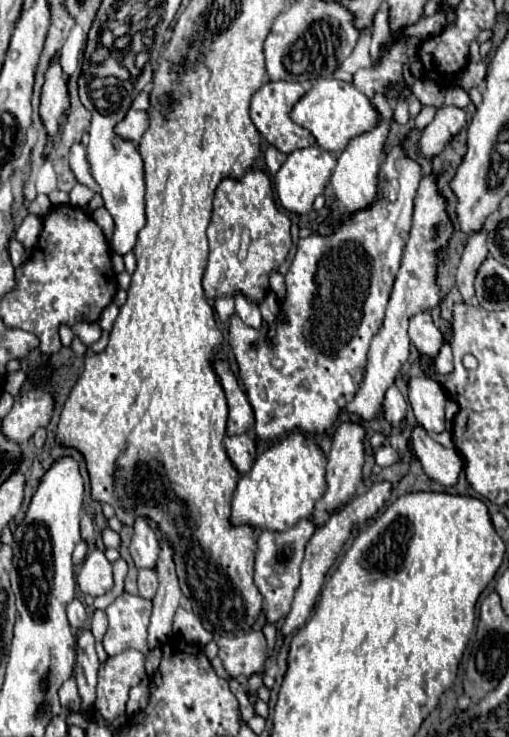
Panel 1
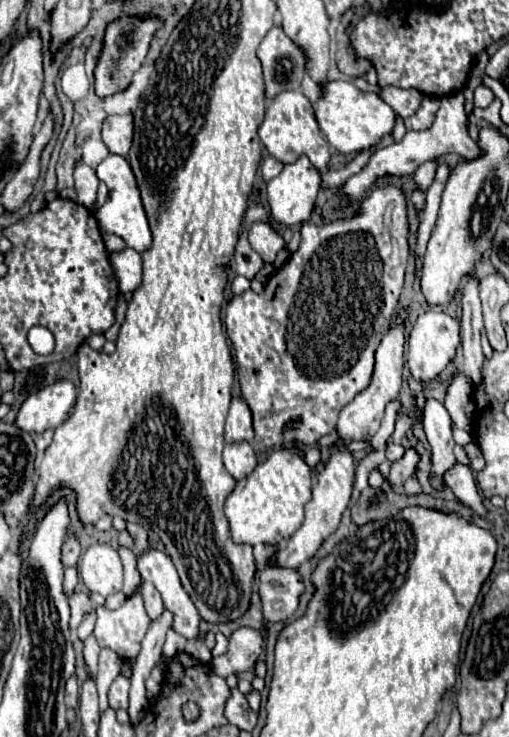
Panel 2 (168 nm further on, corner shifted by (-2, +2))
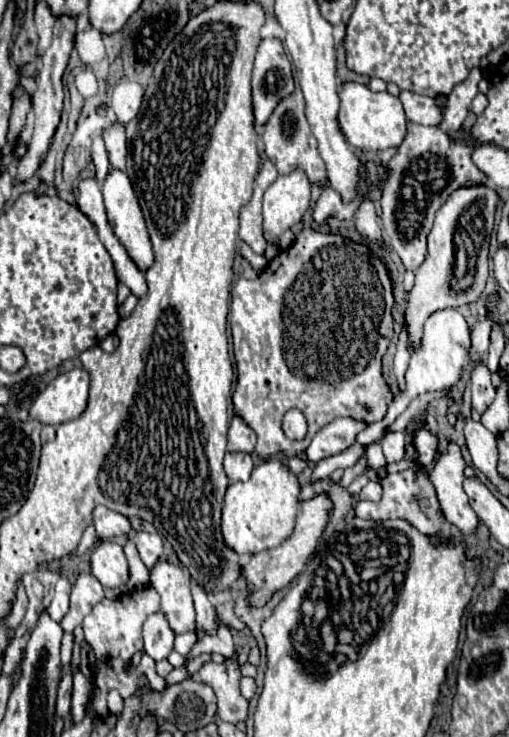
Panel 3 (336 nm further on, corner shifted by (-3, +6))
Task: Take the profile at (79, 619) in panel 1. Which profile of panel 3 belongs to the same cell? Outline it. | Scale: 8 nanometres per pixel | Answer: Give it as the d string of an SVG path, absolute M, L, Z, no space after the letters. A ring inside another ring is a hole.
M80 575L72 587L72 595L70 595L70 609L66 613L66 617L60 621L64 631L74 631L82 619L90 613L90 609L104 599L104 589L98 583L98 579L94 575Z

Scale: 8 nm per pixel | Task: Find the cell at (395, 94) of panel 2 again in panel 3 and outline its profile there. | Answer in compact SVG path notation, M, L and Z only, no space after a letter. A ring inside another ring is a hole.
M400 91L400 101L404 105L406 117L420 125L438 125L442 119L440 105L426 95L418 95L414 91Z

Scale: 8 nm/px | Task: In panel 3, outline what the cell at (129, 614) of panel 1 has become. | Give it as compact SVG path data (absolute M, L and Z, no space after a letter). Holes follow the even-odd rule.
M148 585L142 591L130 591L118 599L102 599L90 611L90 615L86 615L84 637L96 653L96 671L94 671L94 681L92 681L92 701L90 703L102 719L108 717L106 695L110 689L118 689L124 699L130 693L134 693L138 679L126 679L126 673L132 673L130 659L136 651L142 649L142 625L144 625L146 617L150 613L156 613L158 609L160 609L158 593L154 587Z

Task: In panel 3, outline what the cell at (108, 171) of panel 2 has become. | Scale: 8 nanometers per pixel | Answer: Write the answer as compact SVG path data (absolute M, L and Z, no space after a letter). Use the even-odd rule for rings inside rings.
M118 169L116 171L110 171L108 177L106 177L106 181L104 181L102 193L104 193L104 205L106 205L108 223L110 223L110 227L114 231L114 235L126 247L126 251L130 253L130 257L134 257L138 269L146 271L152 265L152 261L154 261L152 243L150 243L146 221L142 217L142 211L140 211L140 205L138 205L138 199L136 199L136 193L132 189L132 183L130 183L128 175L124 171L118 171Z

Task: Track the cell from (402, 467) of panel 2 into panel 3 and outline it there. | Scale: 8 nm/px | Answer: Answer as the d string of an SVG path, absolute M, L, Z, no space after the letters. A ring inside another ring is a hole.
M420 431L420 433L414 435L412 445L418 453L416 461L420 465L424 465L426 469L430 469L430 465L434 465L434 455L436 455L436 449L438 449L438 437L432 435L430 431Z

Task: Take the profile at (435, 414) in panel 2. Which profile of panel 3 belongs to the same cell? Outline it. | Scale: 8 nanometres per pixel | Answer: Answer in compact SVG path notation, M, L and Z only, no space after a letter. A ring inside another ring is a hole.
M448 441L436 457L434 467L426 471L426 477L436 489L436 497L444 511L444 517L454 523L462 533L474 533L478 517L472 511L468 497L462 489L464 467L466 463L462 459L460 447L454 441Z

